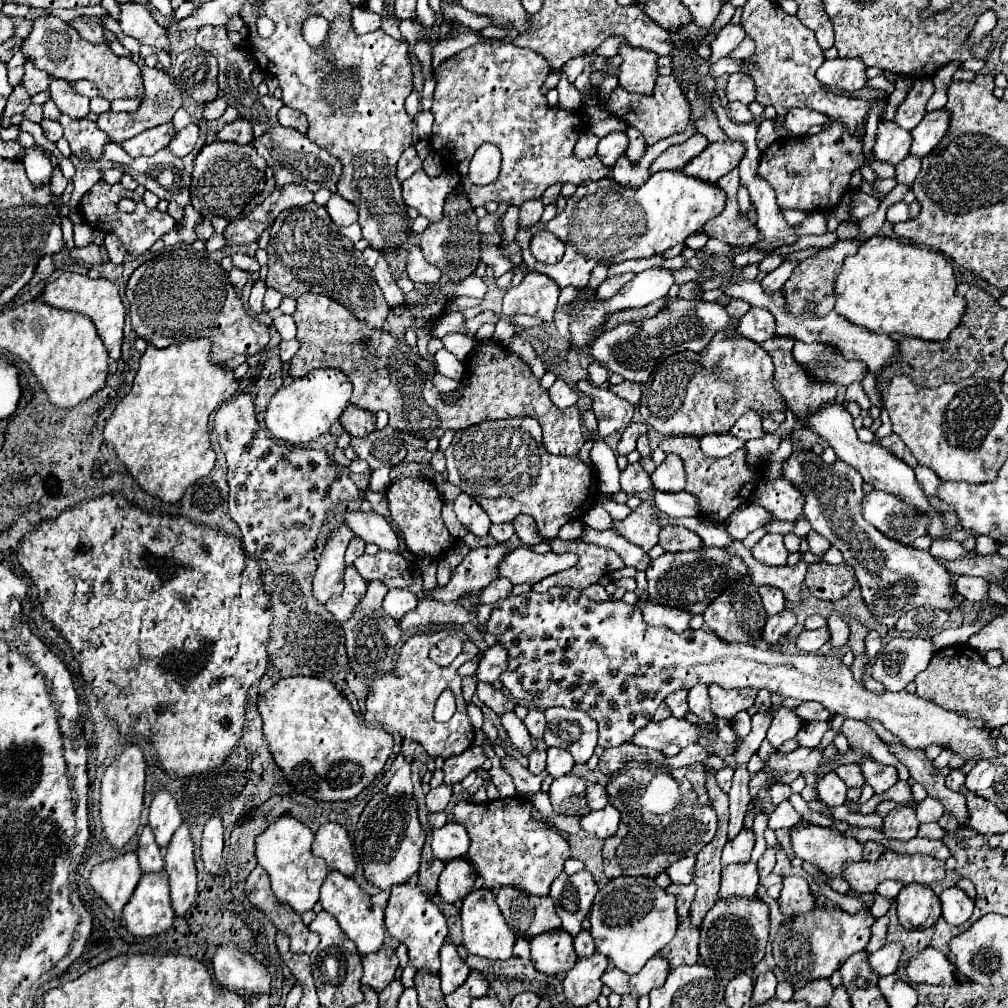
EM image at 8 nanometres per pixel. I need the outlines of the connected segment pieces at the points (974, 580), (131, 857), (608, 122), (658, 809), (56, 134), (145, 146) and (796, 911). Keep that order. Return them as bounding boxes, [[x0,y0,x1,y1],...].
[[956,577,988,601],[90,853,140,915],[592,116,628,138],[602,763,716,879],[40,119,64,143],[122,123,174,157],[780,877,814,917]]

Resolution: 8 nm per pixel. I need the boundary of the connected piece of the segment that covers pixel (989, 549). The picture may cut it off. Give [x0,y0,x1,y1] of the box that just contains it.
[976,535,998,555]

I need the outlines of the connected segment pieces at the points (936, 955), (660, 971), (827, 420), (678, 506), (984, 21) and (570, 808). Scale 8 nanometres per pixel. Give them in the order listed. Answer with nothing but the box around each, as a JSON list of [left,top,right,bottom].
[[906,947,958,985],[602,955,668,999],[804,403,944,537],[652,487,700,517],[972,11,996,41],[548,775,586,815]]

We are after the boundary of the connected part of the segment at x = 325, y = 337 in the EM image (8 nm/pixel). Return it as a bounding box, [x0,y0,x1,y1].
[288,293,584,457]

